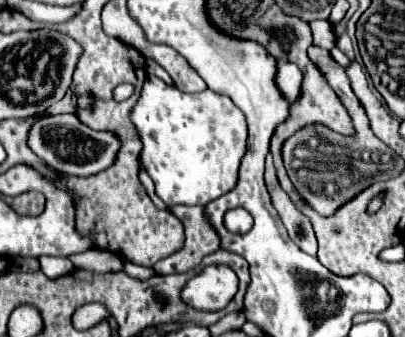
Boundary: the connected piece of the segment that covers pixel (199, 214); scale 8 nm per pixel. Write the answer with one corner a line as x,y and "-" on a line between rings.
173,206
173,214
185,226
185,246
159,260
153,270
157,274
177,274
199,266
203,256
219,250
219,234
205,218
205,206

